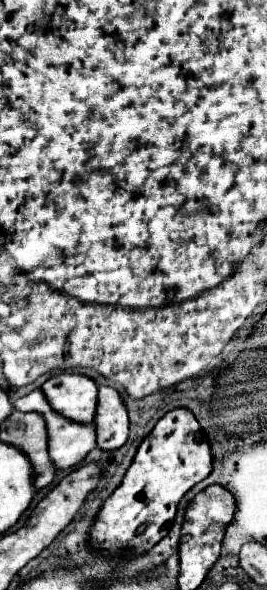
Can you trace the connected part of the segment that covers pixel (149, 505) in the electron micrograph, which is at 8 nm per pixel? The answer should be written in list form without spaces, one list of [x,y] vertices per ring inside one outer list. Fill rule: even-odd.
[[[175,408],[171,412],[167,412],[151,430],[151,434],[141,442],[133,464],[129,466],[121,486],[113,492],[111,498],[105,500],[105,504],[101,506],[97,520],[91,528],[91,542],[105,554],[119,556],[119,552],[125,550],[133,550],[133,552],[147,552],[151,550],[161,538],[167,536],[175,514],[177,514],[177,504],[179,500],[201,480],[205,480],[211,474],[213,468],[213,456],[211,456],[211,444],[207,440],[207,436],[203,434],[197,418],[193,416],[191,410],[187,408]]]

